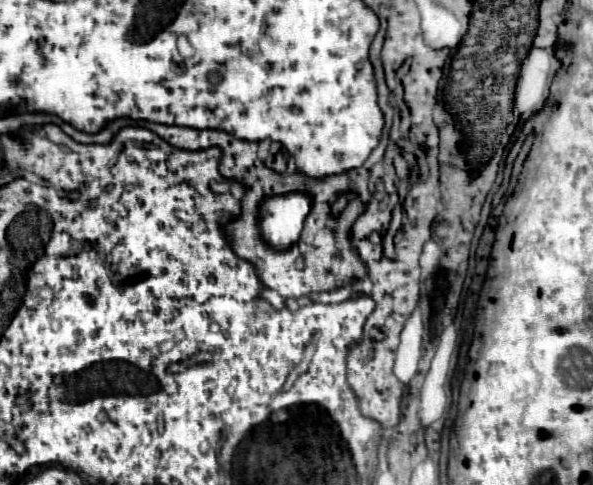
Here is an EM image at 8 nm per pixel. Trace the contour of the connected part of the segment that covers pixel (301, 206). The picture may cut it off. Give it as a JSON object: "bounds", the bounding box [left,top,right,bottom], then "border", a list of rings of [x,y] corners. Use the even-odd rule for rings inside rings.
{"bounds":[260,193,312,251],"border":[[[286,193],[266,197],[260,203],[260,235],[276,251],[290,249],[304,227],[312,209],[312,197],[306,193]]]}

